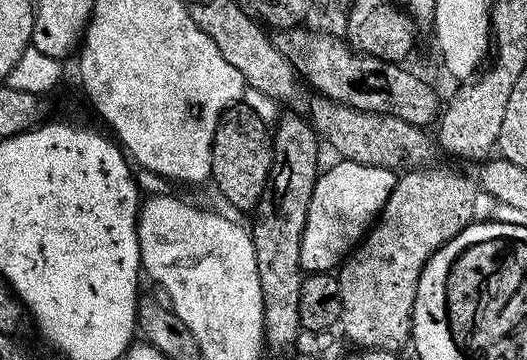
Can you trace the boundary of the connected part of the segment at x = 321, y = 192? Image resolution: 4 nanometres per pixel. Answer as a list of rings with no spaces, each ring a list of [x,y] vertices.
[[[338,159],[315,182],[307,222],[301,235],[299,258],[306,273],[336,269],[349,256],[377,220],[397,184],[396,171]]]

